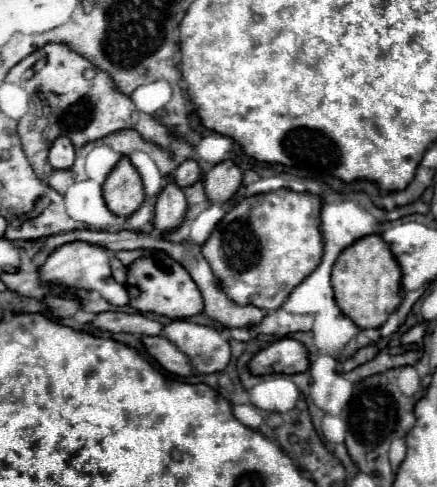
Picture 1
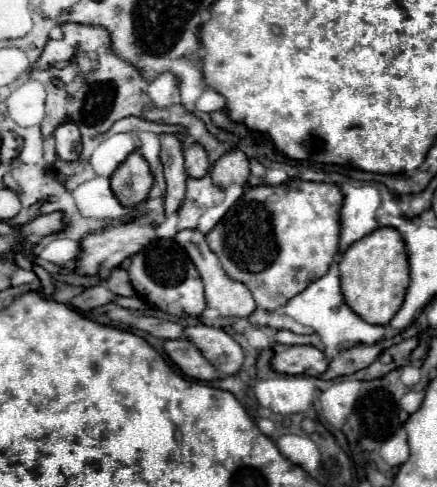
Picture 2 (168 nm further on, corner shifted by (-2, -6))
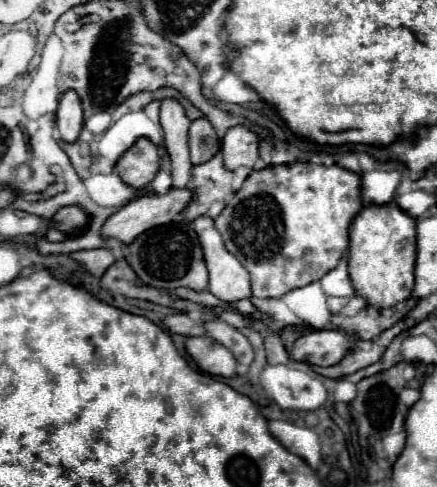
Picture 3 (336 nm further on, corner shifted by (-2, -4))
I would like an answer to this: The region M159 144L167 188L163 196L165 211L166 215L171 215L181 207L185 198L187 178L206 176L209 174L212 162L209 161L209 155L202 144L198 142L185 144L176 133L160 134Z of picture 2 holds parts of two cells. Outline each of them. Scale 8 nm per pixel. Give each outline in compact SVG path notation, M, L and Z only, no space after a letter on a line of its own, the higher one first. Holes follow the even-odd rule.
M163 133L159 135L161 145L160 157L165 176L165 201L166 215L171 215L178 210L184 200L186 180L188 173L185 167L183 147L185 142L176 133Z
M188 142L184 144L183 151L188 177L202 178L209 174L212 162L209 161L209 155L202 144Z

